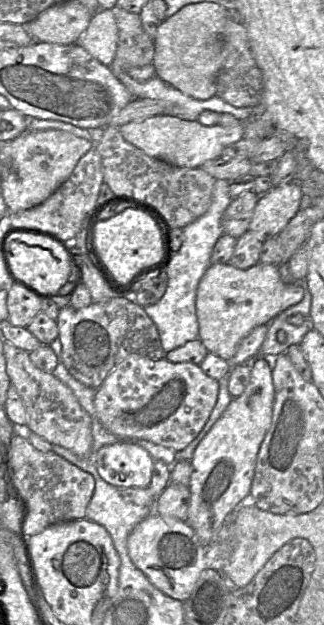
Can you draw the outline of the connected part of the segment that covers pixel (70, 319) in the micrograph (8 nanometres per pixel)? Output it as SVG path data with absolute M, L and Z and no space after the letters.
M117 296L107 301L92 302L81 309L74 309L68 305L59 310L57 325L58 337L62 345L60 361L77 381L96 390L102 385L107 375L130 355L139 355L152 360L166 358L156 325L143 307L128 298Z

